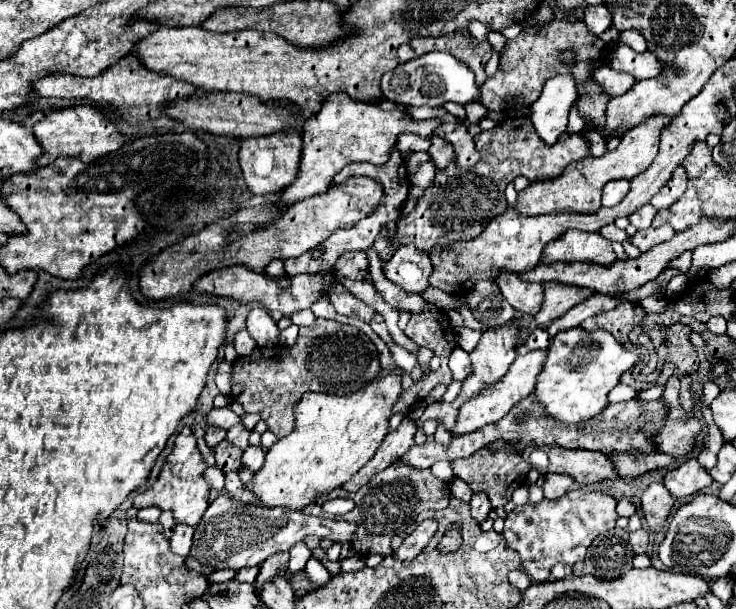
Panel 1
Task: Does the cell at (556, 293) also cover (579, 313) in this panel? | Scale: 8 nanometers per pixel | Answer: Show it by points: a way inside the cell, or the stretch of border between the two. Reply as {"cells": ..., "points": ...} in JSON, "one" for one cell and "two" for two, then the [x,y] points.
{"cells":"two","points":[[545,328],[550,322],[562,318],[574,306],[590,298],[595,293]]}

